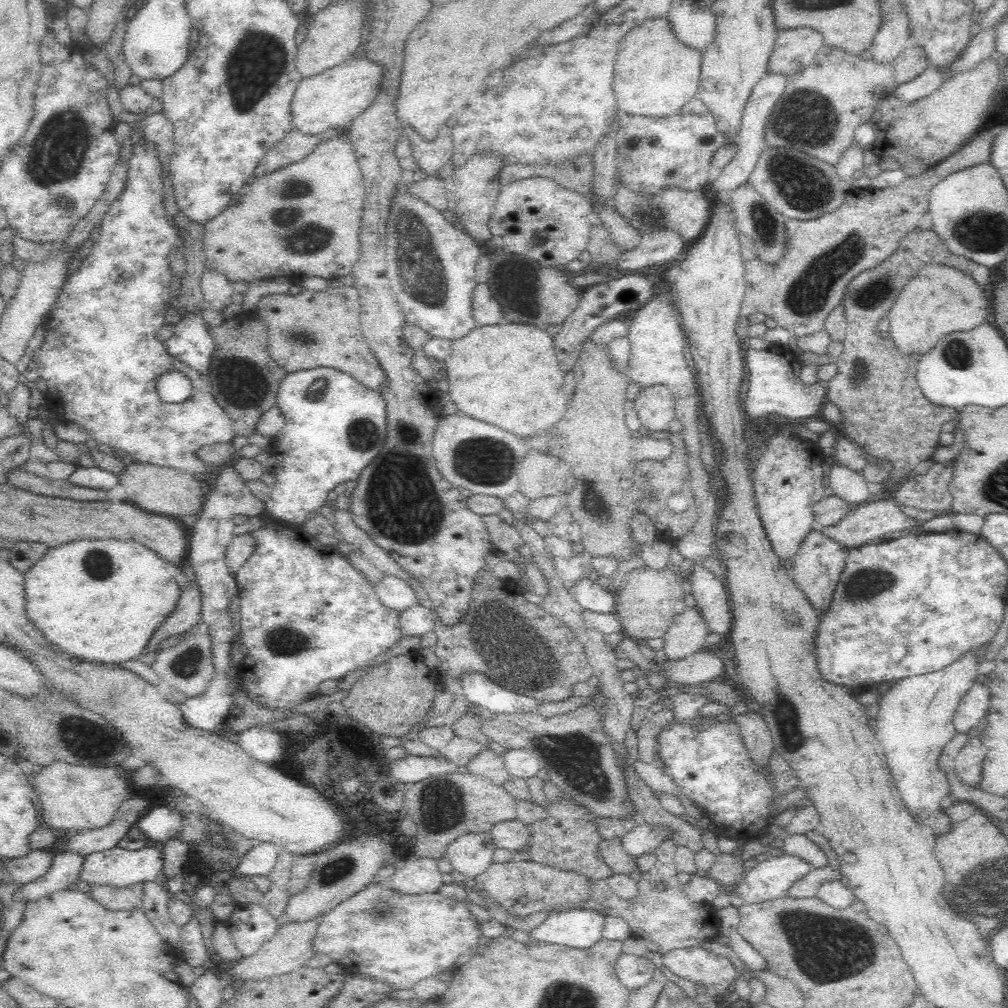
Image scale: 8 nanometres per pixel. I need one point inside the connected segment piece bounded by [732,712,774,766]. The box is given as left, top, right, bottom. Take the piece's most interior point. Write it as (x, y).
(753, 730)

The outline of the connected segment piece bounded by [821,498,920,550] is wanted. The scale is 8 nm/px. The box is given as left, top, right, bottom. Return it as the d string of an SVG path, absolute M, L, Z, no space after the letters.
M891 499L876 500L870 503L863 503L858 508L850 510L849 513L839 520L834 526L827 526L821 529L826 535L843 544L849 549L862 546L874 538L887 538L888 536L900 535L908 530L916 530L917 524L914 518L904 515L898 504Z

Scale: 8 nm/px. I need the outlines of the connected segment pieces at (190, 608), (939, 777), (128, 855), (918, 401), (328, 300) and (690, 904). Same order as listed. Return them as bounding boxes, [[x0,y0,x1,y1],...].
[[143,583,201,654],[873,652,978,835],[76,843,162,888],[825,227,992,484],[256,286,388,393],[592,850,720,958]]

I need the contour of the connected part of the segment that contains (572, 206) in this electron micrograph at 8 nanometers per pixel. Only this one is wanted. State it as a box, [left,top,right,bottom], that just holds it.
[487,176,593,268]

